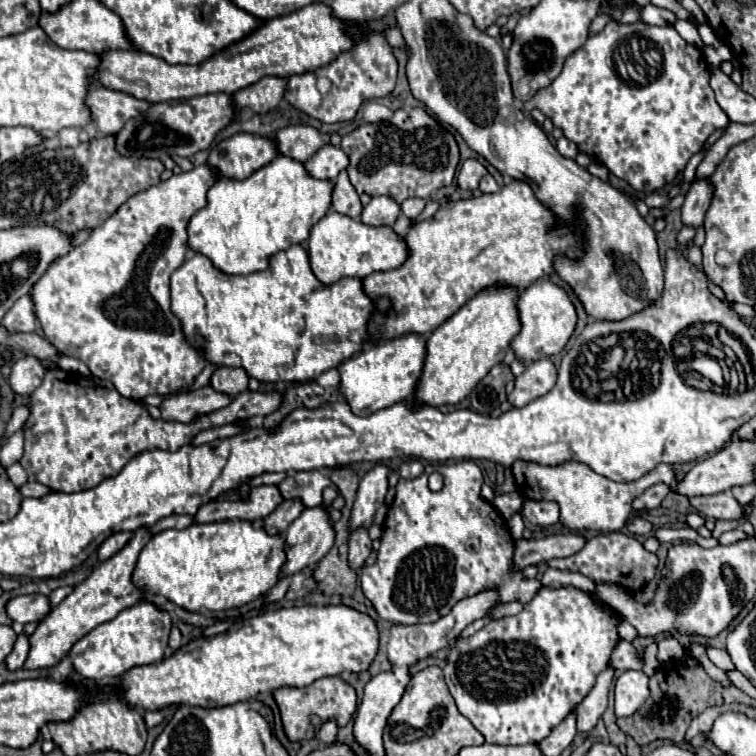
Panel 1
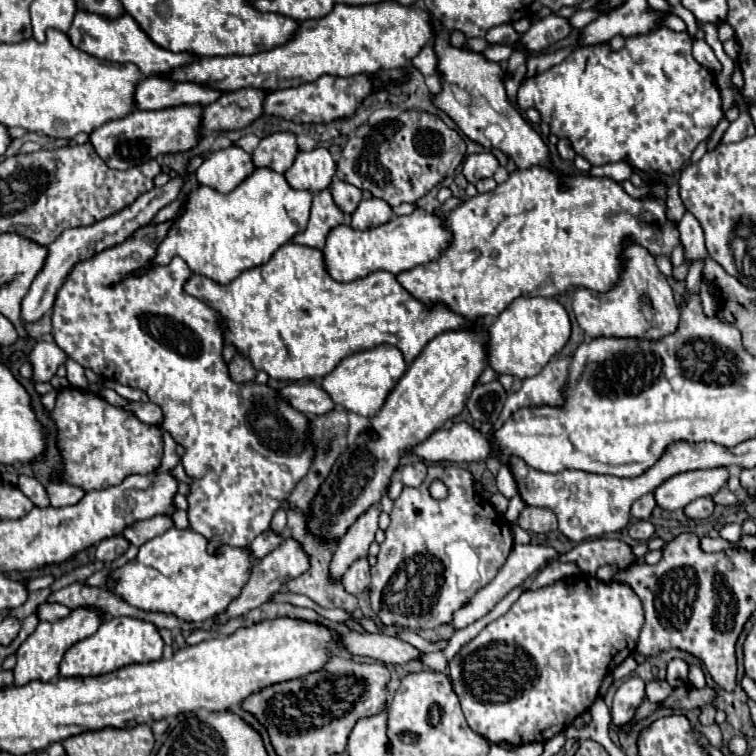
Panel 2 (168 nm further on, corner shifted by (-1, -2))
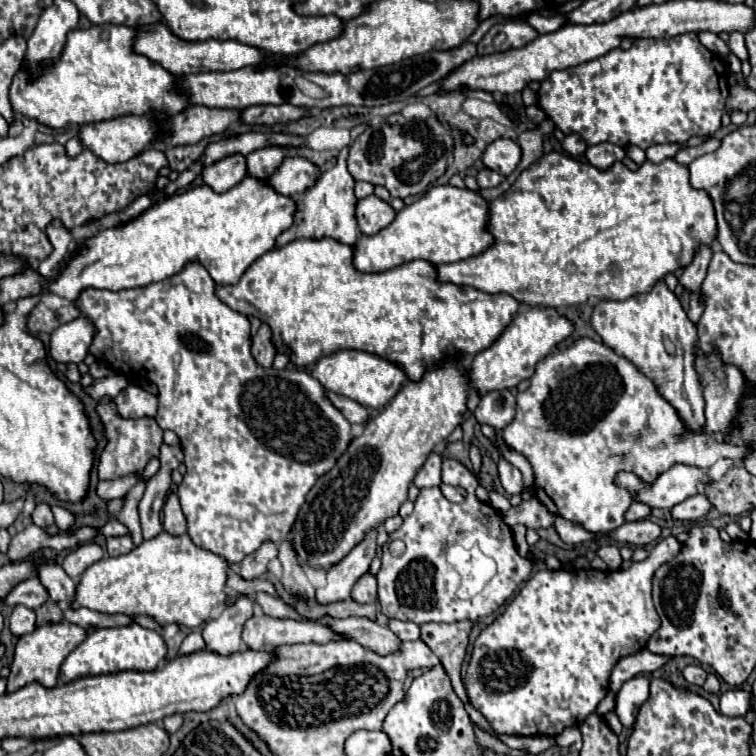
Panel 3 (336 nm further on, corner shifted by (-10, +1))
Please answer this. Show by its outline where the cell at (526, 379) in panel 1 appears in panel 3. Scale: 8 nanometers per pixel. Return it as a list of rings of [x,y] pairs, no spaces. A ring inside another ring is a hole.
[[[581,338],[567,350],[553,352],[537,364],[531,386],[517,394],[517,414],[513,422],[505,426],[503,438],[509,448],[521,452],[529,460],[535,474],[535,496],[551,514],[581,524],[591,534],[605,534],[625,524],[625,512],[635,502],[635,496],[631,496],[627,488],[615,484],[617,472],[635,472],[639,480],[651,484],[659,472],[675,464],[711,468],[711,464],[721,458],[741,464],[751,454],[751,444],[747,442],[715,440],[705,432],[687,432],[687,436],[679,436],[679,432],[683,432],[679,412],[655,392],[655,384],[651,384],[635,364],[601,342]]]

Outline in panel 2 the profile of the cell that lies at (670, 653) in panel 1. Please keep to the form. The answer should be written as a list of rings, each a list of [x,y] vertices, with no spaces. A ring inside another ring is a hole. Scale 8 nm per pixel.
[[[674,659],[668,663],[668,683],[672,687],[682,687],[688,683],[688,663],[682,659]]]

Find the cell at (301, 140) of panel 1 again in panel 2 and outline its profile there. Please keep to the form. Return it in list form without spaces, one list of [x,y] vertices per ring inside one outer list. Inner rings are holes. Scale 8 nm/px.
[[[274,133],[260,141],[252,151],[254,167],[268,167],[276,173],[284,173],[298,155],[296,135],[292,133]]]

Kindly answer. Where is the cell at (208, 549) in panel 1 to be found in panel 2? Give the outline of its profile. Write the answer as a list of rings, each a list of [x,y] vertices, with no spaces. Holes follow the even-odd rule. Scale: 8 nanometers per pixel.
[[[170,527],[166,533],[146,541],[140,549],[138,555],[128,561],[126,565],[118,567],[108,575],[110,581],[114,581],[112,593],[122,597],[128,605],[138,607],[142,611],[152,611],[152,613],[166,613],[166,615],[176,615],[180,621],[186,623],[202,623],[206,619],[212,619],[218,615],[218,611],[224,611],[232,599],[238,597],[238,591],[242,589],[242,583],[246,583],[252,567],[252,555],[246,549],[236,549],[236,547],[220,547],[216,555],[206,555],[206,537],[186,529],[180,531],[176,527]]]

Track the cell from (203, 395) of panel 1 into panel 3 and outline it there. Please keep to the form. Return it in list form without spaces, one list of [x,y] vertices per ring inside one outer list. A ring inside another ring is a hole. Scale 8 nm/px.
[[[127,386],[125,390],[121,390],[115,398],[115,404],[123,418],[143,418],[143,416],[155,418],[159,408],[157,396],[145,392],[139,386]]]

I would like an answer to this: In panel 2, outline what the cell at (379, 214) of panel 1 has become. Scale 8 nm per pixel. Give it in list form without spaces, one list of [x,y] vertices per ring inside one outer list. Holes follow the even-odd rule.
[[[362,199],[356,211],[350,215],[350,225],[354,229],[370,229],[384,225],[392,219],[392,207],[388,203],[382,203],[382,199]]]

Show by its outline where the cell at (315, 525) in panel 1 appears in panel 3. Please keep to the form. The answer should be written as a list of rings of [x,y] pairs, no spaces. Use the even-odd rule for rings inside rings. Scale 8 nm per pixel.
[[[241,594],[239,598],[235,598],[233,604],[225,606],[219,616],[207,622],[203,628],[203,638],[207,644],[205,648],[217,654],[237,652],[243,644],[243,624],[255,614],[255,606],[257,604],[253,596],[247,594]]]

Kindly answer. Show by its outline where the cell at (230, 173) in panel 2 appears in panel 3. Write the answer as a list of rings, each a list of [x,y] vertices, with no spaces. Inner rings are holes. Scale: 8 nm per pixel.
[[[243,154],[227,156],[211,166],[205,166],[201,176],[203,182],[215,192],[227,192],[247,176],[247,160]]]

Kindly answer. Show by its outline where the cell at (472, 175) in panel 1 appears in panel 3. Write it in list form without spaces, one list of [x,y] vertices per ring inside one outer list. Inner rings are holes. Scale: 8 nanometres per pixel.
[[[495,140],[483,152],[483,164],[503,176],[509,176],[521,160],[521,148],[513,140]]]

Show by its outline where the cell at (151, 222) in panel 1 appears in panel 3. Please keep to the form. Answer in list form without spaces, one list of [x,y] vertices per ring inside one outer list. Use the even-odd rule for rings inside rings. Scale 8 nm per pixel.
[[[199,262],[185,264],[185,268],[181,272],[177,272],[175,276],[165,278],[155,284],[149,284],[145,288],[131,288],[131,290],[119,290],[119,292],[87,288],[87,292],[79,294],[75,304],[81,310],[81,316],[85,316],[95,328],[95,336],[93,336],[93,342],[89,348],[89,352],[95,356],[95,360],[107,364],[115,372],[121,372],[123,376],[137,376],[137,374],[145,376],[159,388],[159,412],[157,412],[155,420],[163,430],[173,430],[179,436],[181,448],[185,452],[187,472],[183,476],[183,482],[177,488],[177,496],[181,500],[181,508],[187,518],[187,526],[189,526],[187,532],[189,532],[191,540],[199,548],[205,548],[205,550],[211,550],[211,552],[223,556],[229,564],[239,564],[247,554],[255,552],[265,540],[281,542],[289,534],[289,530],[297,518],[297,512],[303,506],[305,494],[313,488],[313,484],[317,482],[319,476],[323,476],[325,472],[329,472],[335,466],[337,458],[347,450],[347,446],[351,442],[351,424],[325,398],[323,386],[305,370],[295,370],[295,368],[273,370],[273,368],[261,368],[259,364],[255,364],[255,360],[249,352],[251,342],[249,342],[247,316],[231,310],[215,296],[215,282]]]

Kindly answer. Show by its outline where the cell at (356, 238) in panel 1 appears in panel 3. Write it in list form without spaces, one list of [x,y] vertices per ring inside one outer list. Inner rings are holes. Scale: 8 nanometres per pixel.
[[[433,186],[423,198],[405,206],[395,220],[373,236],[361,236],[353,246],[353,266],[359,272],[385,272],[411,260],[427,260],[431,264],[457,262],[483,252],[493,244],[485,230],[487,202],[467,188]]]

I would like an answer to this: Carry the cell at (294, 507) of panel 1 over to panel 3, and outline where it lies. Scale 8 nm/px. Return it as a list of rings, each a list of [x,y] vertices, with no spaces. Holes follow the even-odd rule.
[[[261,544],[259,550],[255,550],[251,556],[245,556],[239,568],[239,574],[247,580],[261,578],[267,574],[267,564],[277,558],[277,544]]]

